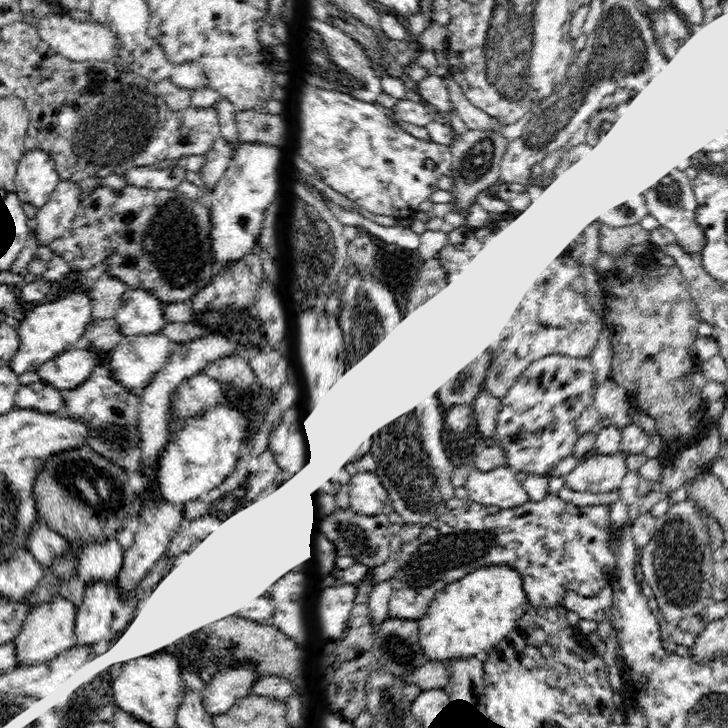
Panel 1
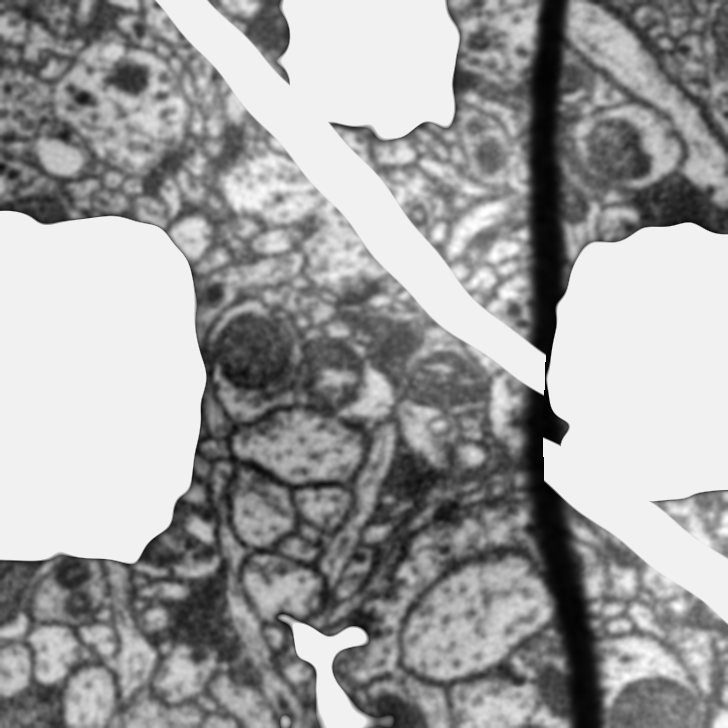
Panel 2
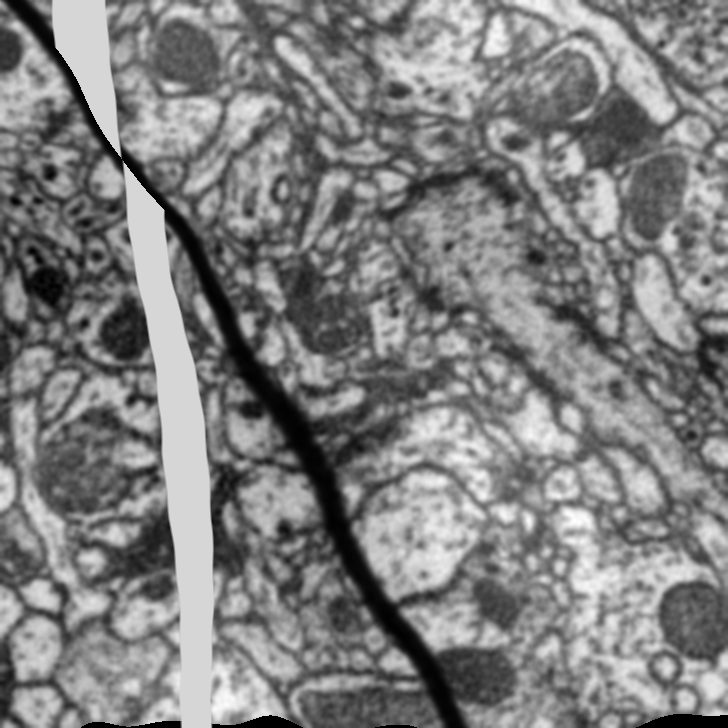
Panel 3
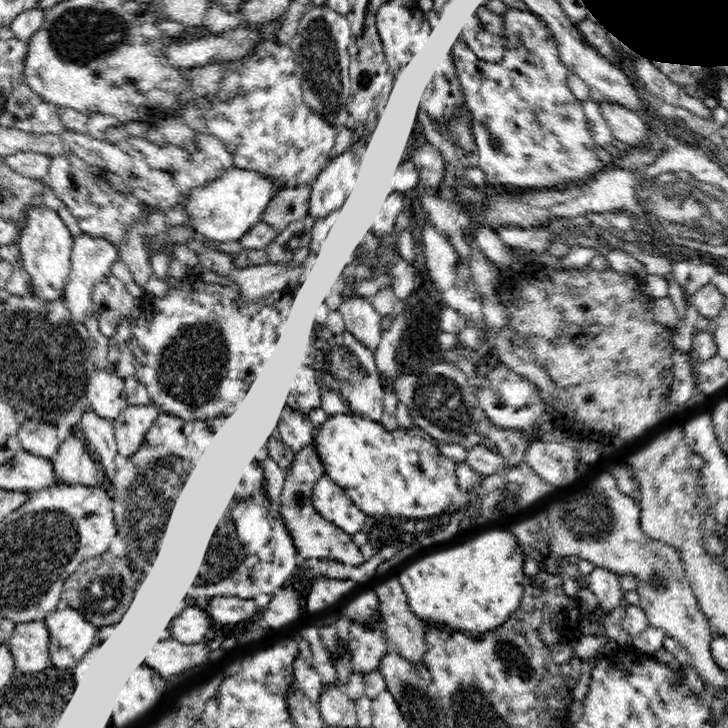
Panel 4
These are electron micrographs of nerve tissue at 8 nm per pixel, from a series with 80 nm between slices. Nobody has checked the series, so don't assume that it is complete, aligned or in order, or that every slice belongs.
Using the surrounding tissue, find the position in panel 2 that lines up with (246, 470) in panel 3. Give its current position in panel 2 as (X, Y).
(257, 560)

